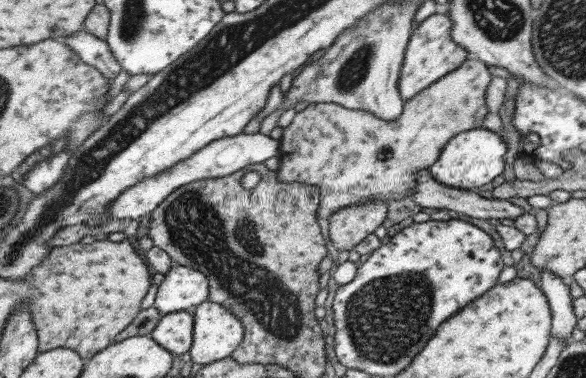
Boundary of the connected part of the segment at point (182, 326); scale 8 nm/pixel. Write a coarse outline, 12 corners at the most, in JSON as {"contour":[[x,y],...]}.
{"contour":[[164,314],[149,334],[174,357],[189,352],[193,315]]}

